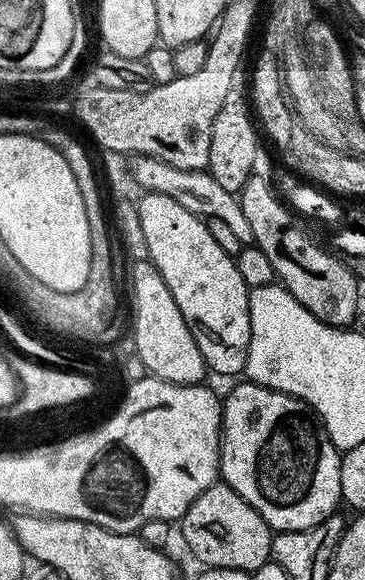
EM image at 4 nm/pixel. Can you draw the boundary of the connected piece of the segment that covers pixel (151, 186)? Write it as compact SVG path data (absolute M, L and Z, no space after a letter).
M142 155L131 157L130 169L138 186L144 192L166 194L166 198L174 198L178 206L186 206L186 210L190 210L195 216L208 220L219 218L230 225L230 230L234 230L234 235L240 239L241 245L248 246L253 243L254 233L250 230L250 221L246 219L246 214L242 214L237 193L225 190L219 182L214 182L214 178L207 170L178 169L157 157Z

